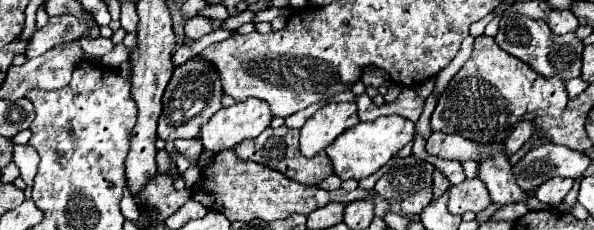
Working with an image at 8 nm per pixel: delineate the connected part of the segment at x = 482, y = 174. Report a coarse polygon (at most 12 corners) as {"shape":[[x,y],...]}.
{"shape":[[499,154],[479,160],[479,178],[495,204],[525,202],[545,210],[537,198],[517,186],[513,166]]}

